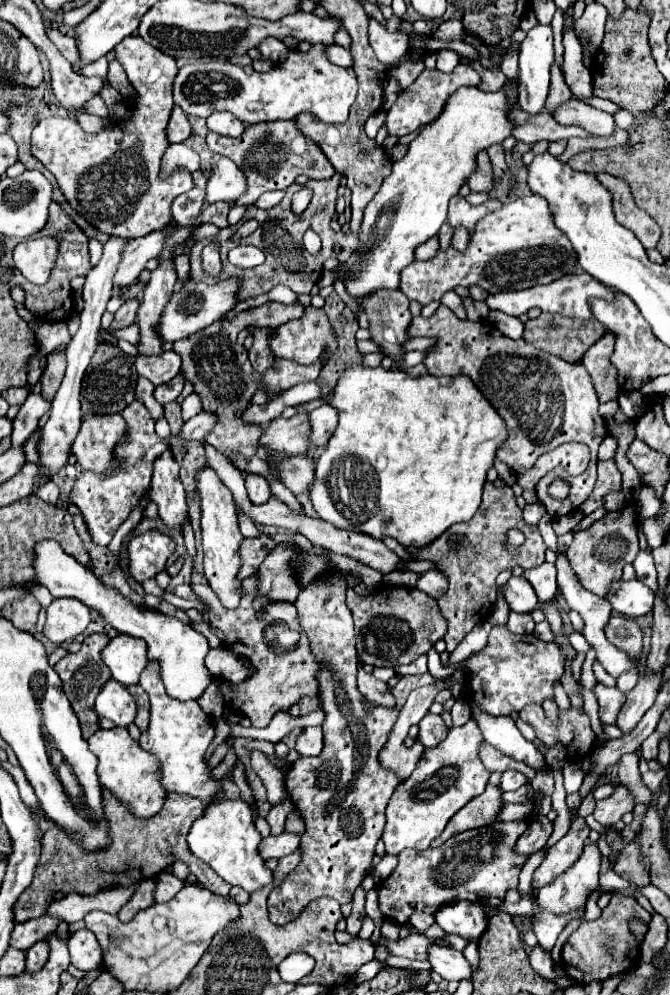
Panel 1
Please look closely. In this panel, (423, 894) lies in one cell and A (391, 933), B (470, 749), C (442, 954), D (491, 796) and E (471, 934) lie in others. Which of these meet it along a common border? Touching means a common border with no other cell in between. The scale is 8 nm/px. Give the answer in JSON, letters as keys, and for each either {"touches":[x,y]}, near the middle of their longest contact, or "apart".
{"A":{"touches":[393,921]},"B":{"touches":[414,848]},"C":"apart","D":{"touches":[463,831]},"E":{"touches":[459,899]}}

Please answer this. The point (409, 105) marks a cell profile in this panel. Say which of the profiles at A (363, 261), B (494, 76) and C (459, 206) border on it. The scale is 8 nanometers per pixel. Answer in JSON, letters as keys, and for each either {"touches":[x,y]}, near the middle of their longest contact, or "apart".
{"A":{"touches":[448,97]},"B":{"touches":[477,73]},"C":"apart"}

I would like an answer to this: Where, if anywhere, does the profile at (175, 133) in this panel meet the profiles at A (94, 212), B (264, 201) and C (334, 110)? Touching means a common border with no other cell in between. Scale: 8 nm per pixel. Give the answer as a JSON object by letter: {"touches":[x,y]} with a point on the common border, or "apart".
{"A":{"touches":[166,125]},"B":"apart","C":{"touches":[181,109]}}

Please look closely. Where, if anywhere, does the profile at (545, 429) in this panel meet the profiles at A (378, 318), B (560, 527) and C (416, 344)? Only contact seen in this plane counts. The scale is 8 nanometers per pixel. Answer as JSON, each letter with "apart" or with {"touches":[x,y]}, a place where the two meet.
{"A":{"touches":[408,327]},"B":{"touches":[565,515]},"C":{"touches":[427,337]}}

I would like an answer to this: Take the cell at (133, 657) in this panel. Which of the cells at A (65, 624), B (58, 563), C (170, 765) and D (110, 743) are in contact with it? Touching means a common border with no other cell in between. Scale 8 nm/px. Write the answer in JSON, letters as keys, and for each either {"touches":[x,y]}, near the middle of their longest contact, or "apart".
{"A":"apart","B":{"touches":[142,640]},"C":{"touches":[142,671]},"D":"apart"}

